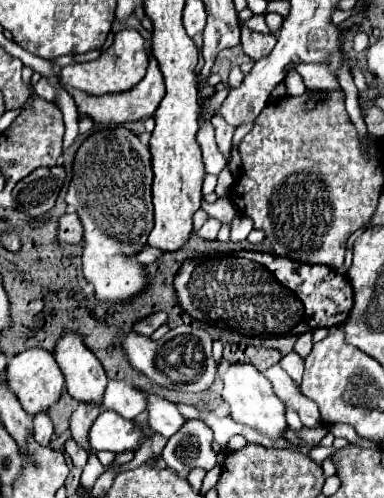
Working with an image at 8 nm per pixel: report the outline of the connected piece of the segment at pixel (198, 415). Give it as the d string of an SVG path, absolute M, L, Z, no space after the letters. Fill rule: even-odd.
M178 403L176 406L185 418L204 421L212 429L214 440L220 445L220 449L228 449L228 439L232 435L244 435L248 443L258 443L264 447L292 447L290 443L270 443L270 439L266 439L264 435L258 435L250 427L240 425L230 417L219 417L213 411L197 410L183 403Z

